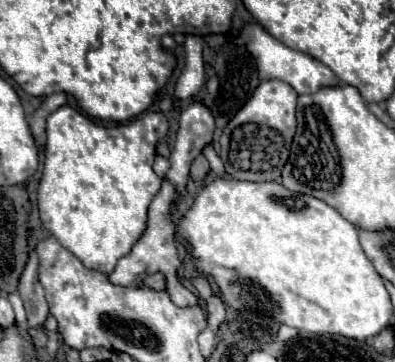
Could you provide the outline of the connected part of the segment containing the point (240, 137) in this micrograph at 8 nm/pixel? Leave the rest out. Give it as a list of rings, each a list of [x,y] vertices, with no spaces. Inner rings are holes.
[[[261,81],[251,99],[227,123],[219,137],[219,157],[225,173],[243,181],[279,181],[295,135],[297,93],[283,81]]]

